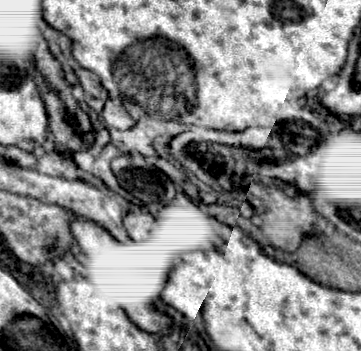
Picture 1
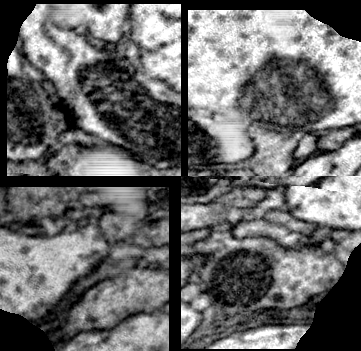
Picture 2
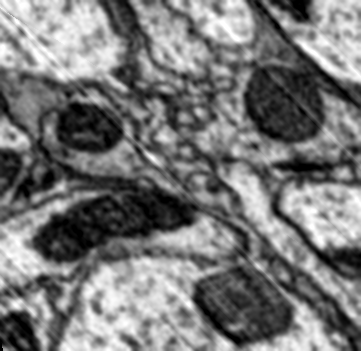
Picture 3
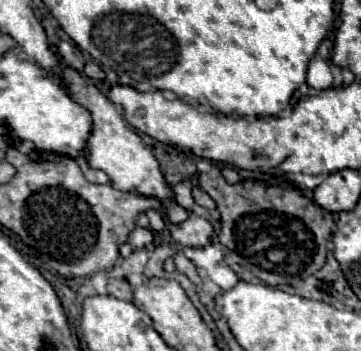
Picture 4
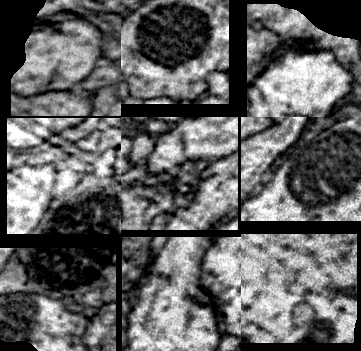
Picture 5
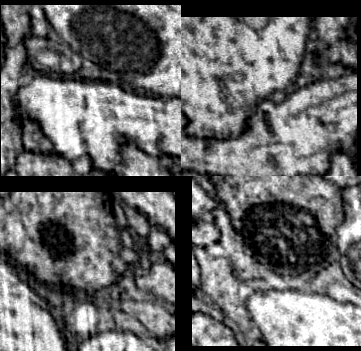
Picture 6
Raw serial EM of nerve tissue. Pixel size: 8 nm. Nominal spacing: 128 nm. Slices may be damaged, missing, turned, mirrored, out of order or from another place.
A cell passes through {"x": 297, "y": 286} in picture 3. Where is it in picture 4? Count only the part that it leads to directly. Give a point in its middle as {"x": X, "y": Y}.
{"x": 69, "y": 53}

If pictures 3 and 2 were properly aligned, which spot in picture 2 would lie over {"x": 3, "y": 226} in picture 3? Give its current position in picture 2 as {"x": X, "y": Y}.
{"x": 47, "y": 65}

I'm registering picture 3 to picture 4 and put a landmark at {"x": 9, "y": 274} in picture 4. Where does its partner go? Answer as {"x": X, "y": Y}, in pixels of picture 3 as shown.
{"x": 328, "y": 48}

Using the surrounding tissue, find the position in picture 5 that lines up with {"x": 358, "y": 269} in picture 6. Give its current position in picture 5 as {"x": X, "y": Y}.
{"x": 17, "y": 301}

